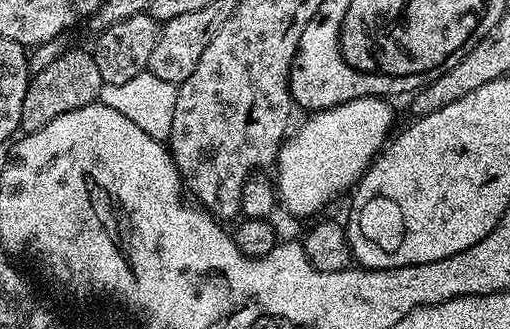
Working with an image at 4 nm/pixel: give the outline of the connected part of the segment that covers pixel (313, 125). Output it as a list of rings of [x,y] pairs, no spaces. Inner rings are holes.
[[[364,96],[312,113],[309,121],[294,136],[292,133],[277,152],[275,187],[280,207],[293,216],[313,216],[340,192],[348,193],[386,147],[394,131],[393,108],[389,104],[392,103],[388,99],[379,96]]]

